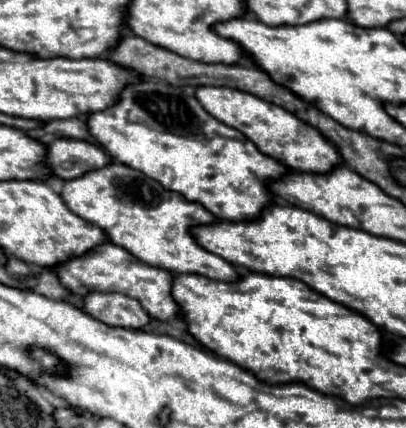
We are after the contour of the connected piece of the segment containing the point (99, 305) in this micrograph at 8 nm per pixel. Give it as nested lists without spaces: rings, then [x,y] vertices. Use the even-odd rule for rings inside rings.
[[[88,293],[84,297],[84,311],[106,325],[122,329],[142,329],[150,321],[142,305],[122,293]]]

